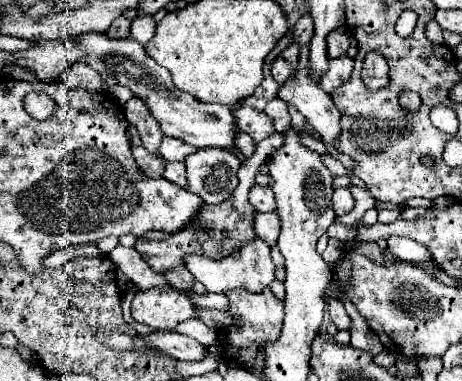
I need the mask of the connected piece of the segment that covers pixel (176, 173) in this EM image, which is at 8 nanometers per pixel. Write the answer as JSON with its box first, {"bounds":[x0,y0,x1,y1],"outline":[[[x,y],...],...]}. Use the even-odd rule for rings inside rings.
{"bounds":[164,163,186,187],"outline":[[[166,163],[164,179],[172,181],[180,187],[186,187],[186,167],[184,167],[184,163]]]}

